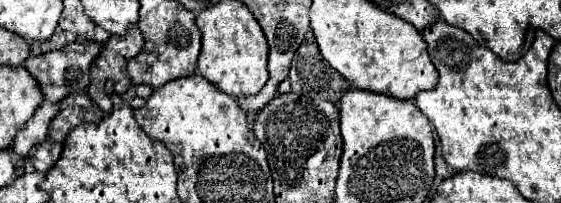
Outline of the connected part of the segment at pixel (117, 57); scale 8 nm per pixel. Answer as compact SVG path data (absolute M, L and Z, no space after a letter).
M137 26L129 28L127 36L111 36L105 42L105 48L101 50L99 58L95 60L91 68L91 84L89 84L89 96L101 110L113 110L111 98L105 94L105 80L113 80L117 86L121 86L121 92L125 92L131 84L131 78L127 74L127 62L135 58L143 48L143 36Z

